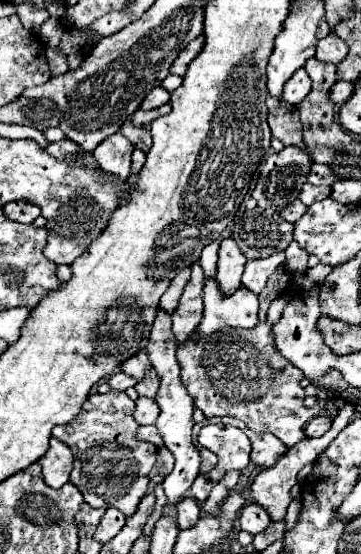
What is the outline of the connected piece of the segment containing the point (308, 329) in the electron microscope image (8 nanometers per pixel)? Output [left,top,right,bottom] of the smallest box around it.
[272,288,338,418]

